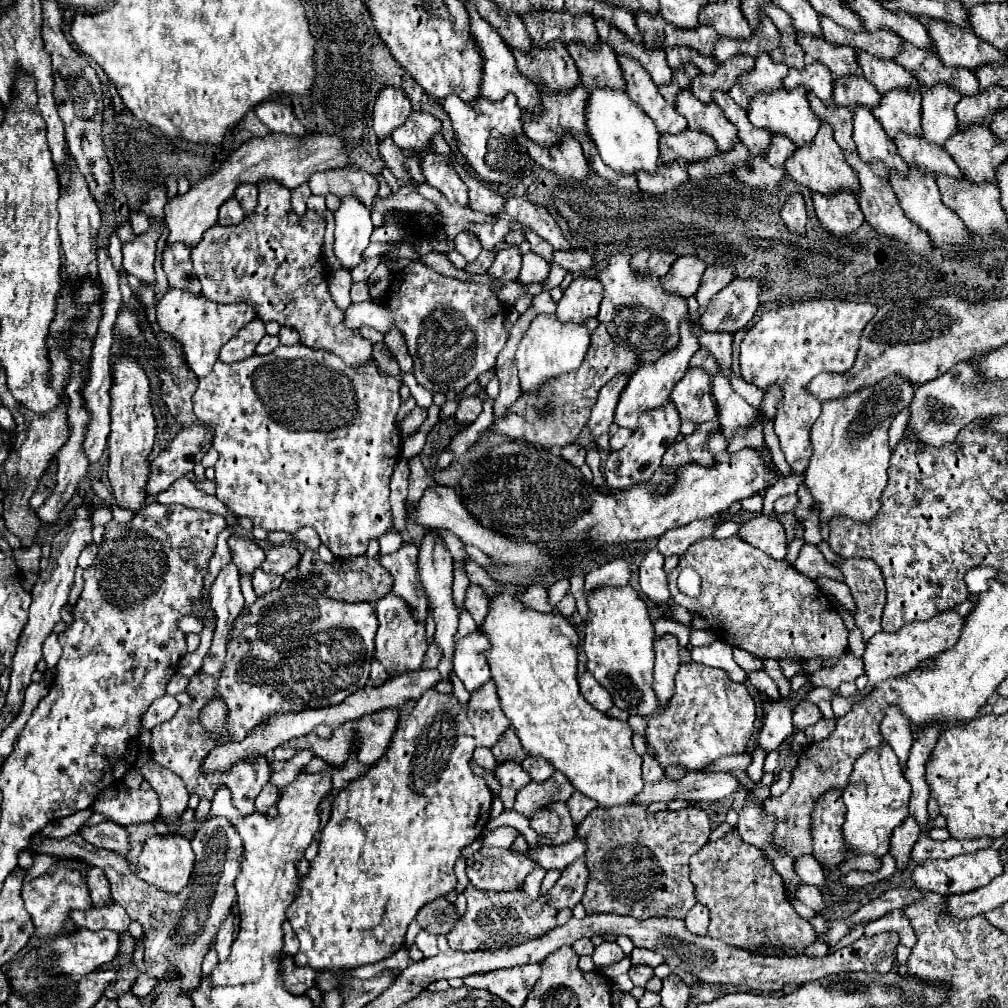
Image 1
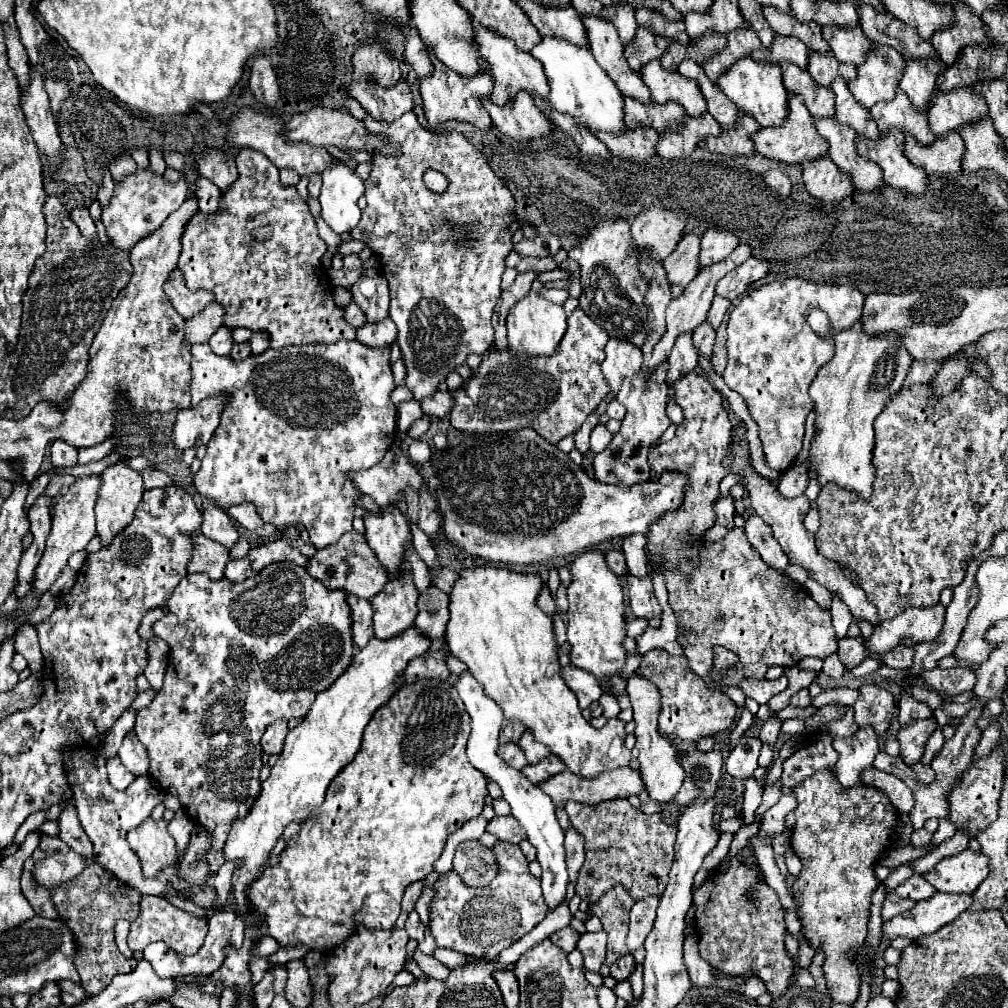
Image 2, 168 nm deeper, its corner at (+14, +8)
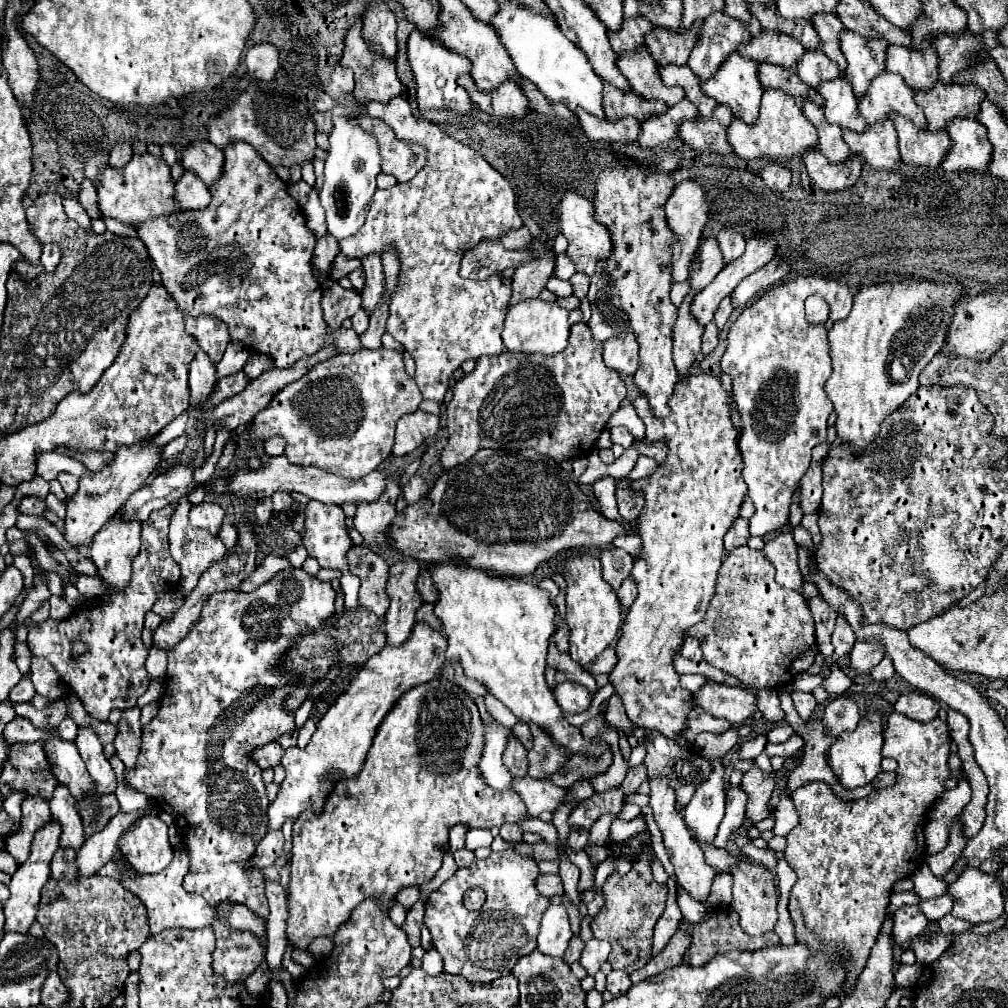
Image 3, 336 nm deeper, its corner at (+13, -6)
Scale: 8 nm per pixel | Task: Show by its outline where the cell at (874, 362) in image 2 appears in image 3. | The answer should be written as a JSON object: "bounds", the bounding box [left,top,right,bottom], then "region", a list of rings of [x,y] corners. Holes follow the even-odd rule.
{"bounds":[825,277,961,451],"region":[[[907,277],[897,283],[859,287],[853,297],[851,313],[843,321],[837,321],[829,331],[833,375],[825,385],[837,413],[837,435],[849,443],[853,451],[863,451],[871,445],[879,433],[879,423],[919,389],[919,373],[947,341],[947,327],[951,325],[951,315],[955,315],[955,305],[961,297],[961,283],[931,283],[927,279]]]}

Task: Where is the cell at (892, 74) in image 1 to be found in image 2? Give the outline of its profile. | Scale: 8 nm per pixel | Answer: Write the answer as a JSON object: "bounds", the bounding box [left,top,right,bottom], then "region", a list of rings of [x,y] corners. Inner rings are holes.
{"bounds":[822,27,872,65],"region":[[[822,27],[822,35],[830,43],[834,57],[840,63],[862,65],[862,61],[866,61],[866,53],[872,53],[872,43],[868,41],[860,27],[854,29]]]}

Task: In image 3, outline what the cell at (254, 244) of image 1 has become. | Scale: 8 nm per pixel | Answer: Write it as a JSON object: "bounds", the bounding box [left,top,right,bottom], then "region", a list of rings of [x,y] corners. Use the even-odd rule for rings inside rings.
{"bounds":[135,141,361,367],"region":[[[235,141],[235,143],[229,143],[225,149],[225,169],[223,169],[223,175],[217,179],[217,183],[213,183],[209,187],[211,191],[211,203],[201,209],[201,211],[179,211],[179,215],[165,215],[163,219],[151,219],[147,223],[139,223],[139,227],[135,227],[139,239],[147,245],[149,249],[149,255],[151,259],[155,261],[161,277],[163,277],[163,287],[167,287],[167,293],[179,303],[179,309],[185,313],[185,315],[213,315],[217,319],[221,319],[227,329],[229,329],[229,337],[231,341],[237,341],[237,343],[243,343],[245,347],[251,347],[259,353],[265,353],[273,359],[275,367],[291,367],[295,365],[301,357],[307,357],[307,355],[315,355],[321,347],[325,345],[337,345],[337,349],[341,353],[353,353],[353,351],[359,351],[361,349],[361,341],[359,341],[359,335],[355,331],[347,331],[347,329],[337,329],[335,333],[327,333],[327,323],[323,319],[323,311],[321,311],[321,305],[319,305],[319,299],[321,299],[321,287],[313,275],[313,269],[311,269],[311,257],[313,257],[313,247],[315,247],[315,235],[307,229],[305,225],[305,215],[303,215],[303,209],[299,207],[299,203],[289,195],[289,187],[273,173],[273,169],[269,167],[269,163],[265,163],[265,159],[249,145],[249,143],[241,143],[241,141]]]}

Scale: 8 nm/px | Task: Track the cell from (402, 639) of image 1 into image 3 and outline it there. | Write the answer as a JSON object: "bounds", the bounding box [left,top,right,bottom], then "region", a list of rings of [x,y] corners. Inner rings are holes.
{"bounds":[385,559,423,645],"region":[[[405,559],[389,567],[387,579],[387,597],[389,611],[385,615],[387,645],[403,645],[415,625],[415,611],[423,603],[415,591],[415,581],[419,575],[419,563],[415,559]]]}

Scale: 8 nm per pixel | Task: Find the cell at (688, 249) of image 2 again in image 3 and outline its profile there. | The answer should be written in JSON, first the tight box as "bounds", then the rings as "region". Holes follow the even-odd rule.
{"bounds":[691,237,725,291],"region":[[[715,237],[711,239],[705,239],[701,243],[701,255],[699,255],[699,261],[693,263],[693,269],[691,269],[691,289],[695,291],[701,291],[705,289],[715,277],[717,273],[725,267],[723,263],[723,255],[719,251],[719,243]]]}

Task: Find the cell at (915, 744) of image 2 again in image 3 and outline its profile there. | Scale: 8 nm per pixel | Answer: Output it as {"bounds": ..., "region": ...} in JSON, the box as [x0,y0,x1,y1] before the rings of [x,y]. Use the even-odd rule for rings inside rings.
{"bounds":[785,711,957,993],"region":[[[893,711],[887,719],[885,743],[881,751],[883,757],[895,759],[899,763],[897,781],[893,787],[875,789],[871,795],[853,801],[837,797],[831,785],[821,781],[805,783],[791,793],[793,803],[799,811],[799,823],[787,835],[785,861],[797,873],[797,883],[793,885],[789,897],[789,913],[795,923],[795,935],[797,941],[807,943],[811,951],[851,953],[853,967],[849,967],[851,971],[845,981],[847,993],[855,987],[855,981],[867,963],[871,947],[875,945],[881,933],[881,925],[885,921],[885,907],[889,905],[893,883],[911,877],[921,867],[921,855],[925,857],[927,853],[923,835],[927,811],[947,791],[947,787],[943,787],[943,781],[957,779],[957,775],[947,765],[951,753],[949,745],[951,737],[947,723],[941,721],[939,717],[923,723],[907,719],[901,713]]]}

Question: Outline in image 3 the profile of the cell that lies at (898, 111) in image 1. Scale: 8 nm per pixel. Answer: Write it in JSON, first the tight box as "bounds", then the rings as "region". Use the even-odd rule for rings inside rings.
{"bounds":[841,31,887,97],"region":[[[841,31],[841,51],[847,59],[847,77],[857,97],[861,97],[871,79],[885,69],[887,39],[867,39],[855,31]]]}

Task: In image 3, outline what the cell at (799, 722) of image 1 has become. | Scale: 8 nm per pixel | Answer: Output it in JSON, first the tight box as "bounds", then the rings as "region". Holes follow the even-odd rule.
{"bounds":[791,691,817,721],"region":[[[793,691],[791,693],[791,699],[793,699],[793,705],[797,709],[797,713],[807,721],[813,713],[813,709],[817,707],[817,701],[813,697],[813,693],[803,693],[803,691]]]}

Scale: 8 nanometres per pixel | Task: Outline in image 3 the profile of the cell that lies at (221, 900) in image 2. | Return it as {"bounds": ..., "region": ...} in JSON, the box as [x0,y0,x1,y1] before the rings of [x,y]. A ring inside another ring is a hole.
{"bounds":[251,831,285,869],"region":[[[269,831],[265,835],[265,839],[257,845],[257,853],[255,853],[255,857],[253,857],[251,863],[257,865],[259,869],[265,869],[265,867],[273,865],[273,861],[277,857],[281,857],[283,847],[285,847],[283,831]]]}

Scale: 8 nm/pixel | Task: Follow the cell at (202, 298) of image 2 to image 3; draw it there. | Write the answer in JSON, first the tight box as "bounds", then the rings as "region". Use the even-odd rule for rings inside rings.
{"bounds":[185,315,229,363],"region":[[[199,315],[195,319],[185,317],[185,331],[195,337],[199,347],[209,355],[213,363],[221,361],[229,343],[229,333],[221,319],[213,319],[209,315]]]}

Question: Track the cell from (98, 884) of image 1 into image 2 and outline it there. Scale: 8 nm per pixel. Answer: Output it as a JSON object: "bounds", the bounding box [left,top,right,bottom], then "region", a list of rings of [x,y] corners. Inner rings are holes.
{"bounds":[58,805,94,865],"region":[[[68,805],[60,819],[58,819],[58,825],[60,825],[60,839],[78,855],[84,857],[84,861],[90,865],[94,861],[94,853],[92,853],[92,845],[90,845],[90,839],[86,837],[80,821],[78,821],[78,815],[76,815],[76,809],[72,805]]]}

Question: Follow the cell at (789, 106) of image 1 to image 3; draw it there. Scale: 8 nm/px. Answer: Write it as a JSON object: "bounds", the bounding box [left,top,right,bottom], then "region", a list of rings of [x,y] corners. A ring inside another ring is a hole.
{"bounds":[701,51,763,123],"region":[[[737,51],[731,53],[711,79],[701,81],[701,89],[719,103],[727,103],[745,123],[757,119],[763,87],[757,79],[757,63],[753,59],[743,59]]]}

